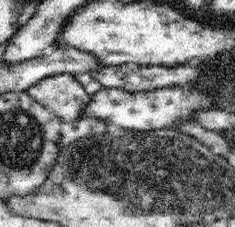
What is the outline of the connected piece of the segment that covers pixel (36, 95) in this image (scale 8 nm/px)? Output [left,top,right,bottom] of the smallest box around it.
[24,73,92,124]

